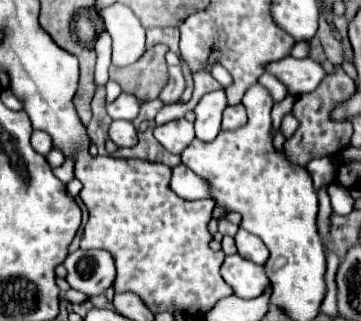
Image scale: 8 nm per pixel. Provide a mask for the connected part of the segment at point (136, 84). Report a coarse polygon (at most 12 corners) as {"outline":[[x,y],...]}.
{"outline":[[143,55],[132,68],[110,66],[110,80],[138,102],[158,98],[166,68]]}

